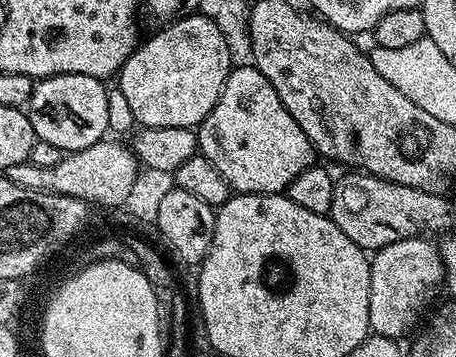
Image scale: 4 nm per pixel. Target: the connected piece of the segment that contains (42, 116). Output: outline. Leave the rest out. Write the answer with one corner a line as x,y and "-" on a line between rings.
55,74
53,78
41,78
33,85
32,95
26,107
30,124
34,128
39,141
58,148
61,152
71,152
86,149
94,145
109,133
108,117
106,116
106,96
109,87
94,76
81,74

